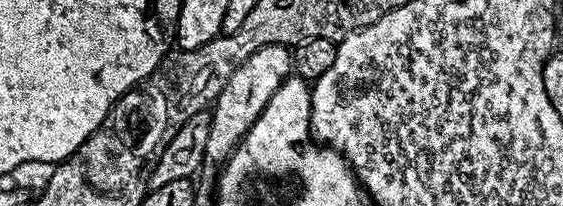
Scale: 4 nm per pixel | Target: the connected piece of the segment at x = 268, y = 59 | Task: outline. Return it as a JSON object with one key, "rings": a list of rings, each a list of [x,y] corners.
{"rings":[[[267,45],[251,53],[251,57],[247,57],[247,61],[243,61],[243,65],[239,65],[239,69],[231,73],[231,81],[223,85],[219,97],[211,104],[205,150],[205,158],[210,164],[213,162],[224,165],[229,162],[230,155],[237,150],[251,125],[259,121],[263,109],[267,109],[271,97],[275,97],[285,80],[290,78],[292,70],[293,57],[290,48],[283,45]]]}

